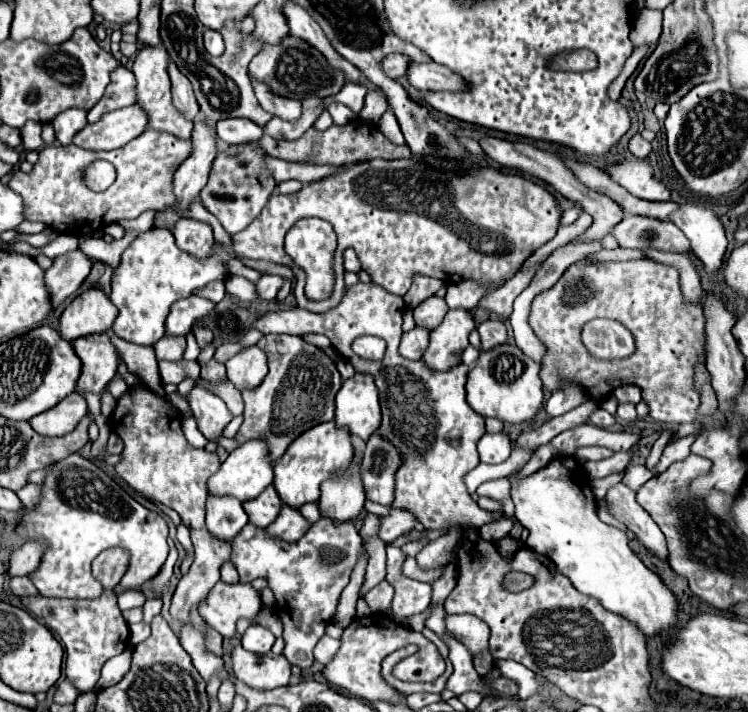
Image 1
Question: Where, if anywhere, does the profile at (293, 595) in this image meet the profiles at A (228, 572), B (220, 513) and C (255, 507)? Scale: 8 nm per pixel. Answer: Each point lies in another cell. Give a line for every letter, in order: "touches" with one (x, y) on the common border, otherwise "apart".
A: touches (236, 568)
B: touches (238, 533)
C: touches (257, 525)

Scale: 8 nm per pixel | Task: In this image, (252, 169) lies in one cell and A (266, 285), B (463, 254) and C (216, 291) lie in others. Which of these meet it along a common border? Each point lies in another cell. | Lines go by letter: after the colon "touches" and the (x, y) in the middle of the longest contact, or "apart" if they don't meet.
A: apart
B: touches (255, 217)
C: apart

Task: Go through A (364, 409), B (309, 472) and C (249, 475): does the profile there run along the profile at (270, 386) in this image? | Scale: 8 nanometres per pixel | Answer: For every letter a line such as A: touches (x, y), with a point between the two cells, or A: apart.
A: touches (335, 399)
B: touches (300, 435)
C: touches (263, 444)

